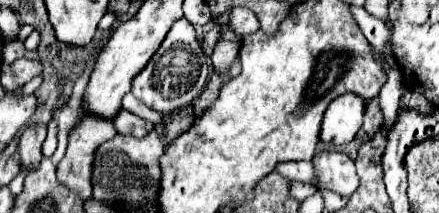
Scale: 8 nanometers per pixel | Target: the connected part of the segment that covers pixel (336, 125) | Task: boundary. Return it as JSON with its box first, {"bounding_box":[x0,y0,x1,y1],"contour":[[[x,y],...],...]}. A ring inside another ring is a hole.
{"bounding_box":[320,94,364,146],"contour":[[[344,94],[340,98],[334,98],[334,102],[324,112],[320,126],[320,140],[332,142],[336,146],[348,144],[360,130],[362,120],[364,120],[364,100],[360,96]]]}

